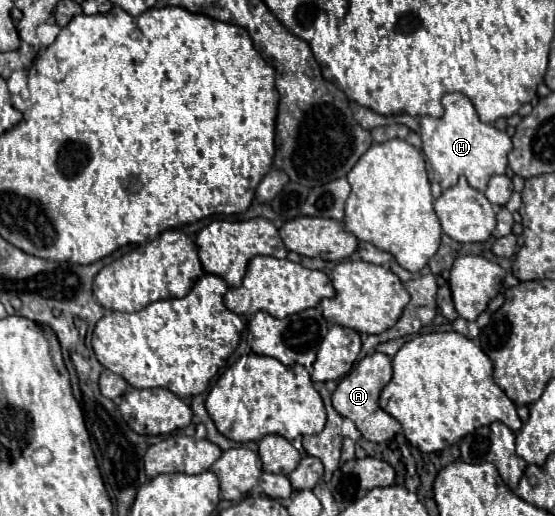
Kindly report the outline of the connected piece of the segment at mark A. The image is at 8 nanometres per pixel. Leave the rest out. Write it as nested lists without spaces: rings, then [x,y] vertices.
[[[373,353],[373,355],[367,355],[363,357],[353,369],[349,375],[345,375],[341,379],[341,383],[337,385],[335,393],[333,393],[333,405],[335,405],[335,411],[341,415],[341,417],[347,417],[355,423],[355,427],[361,431],[361,435],[367,439],[367,441],[373,441],[373,443],[381,443],[381,441],[389,441],[395,437],[395,433],[401,429],[399,421],[395,421],[389,413],[385,413],[381,407],[379,407],[379,393],[381,389],[391,381],[391,357],[383,355],[383,353]]]

